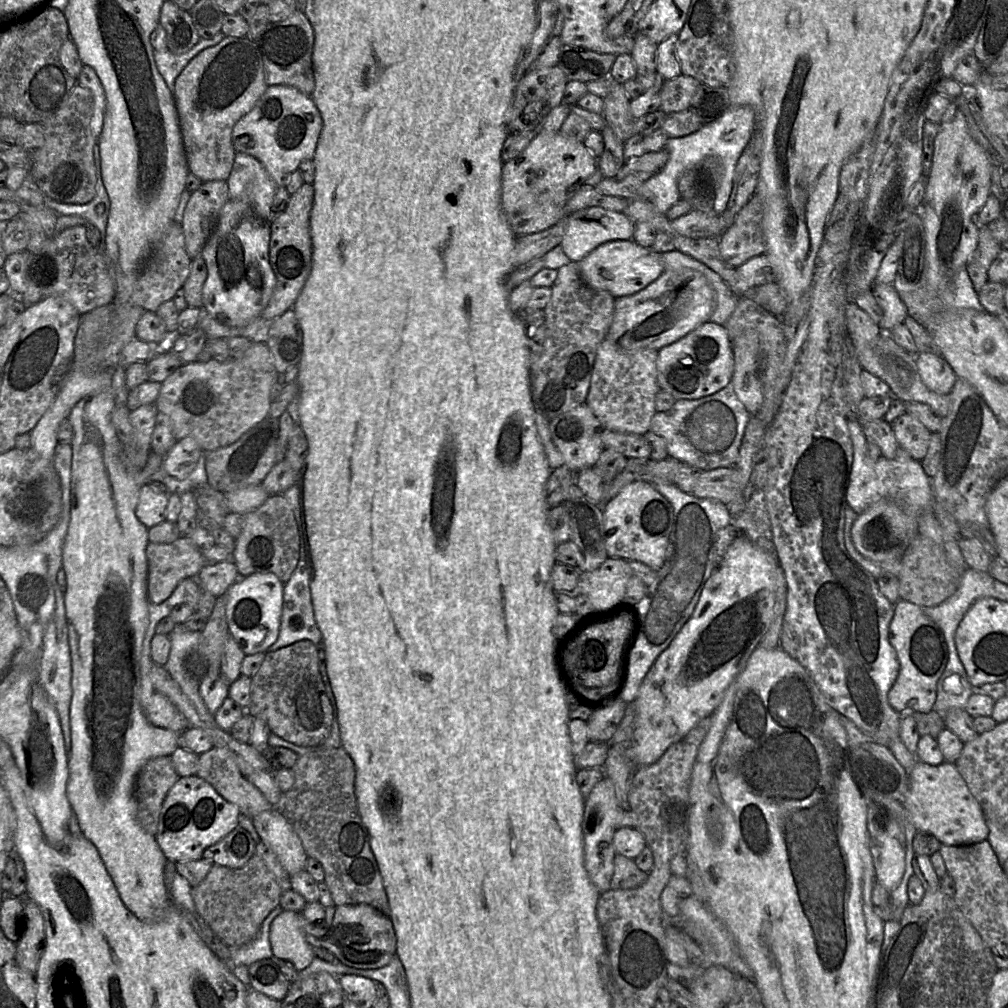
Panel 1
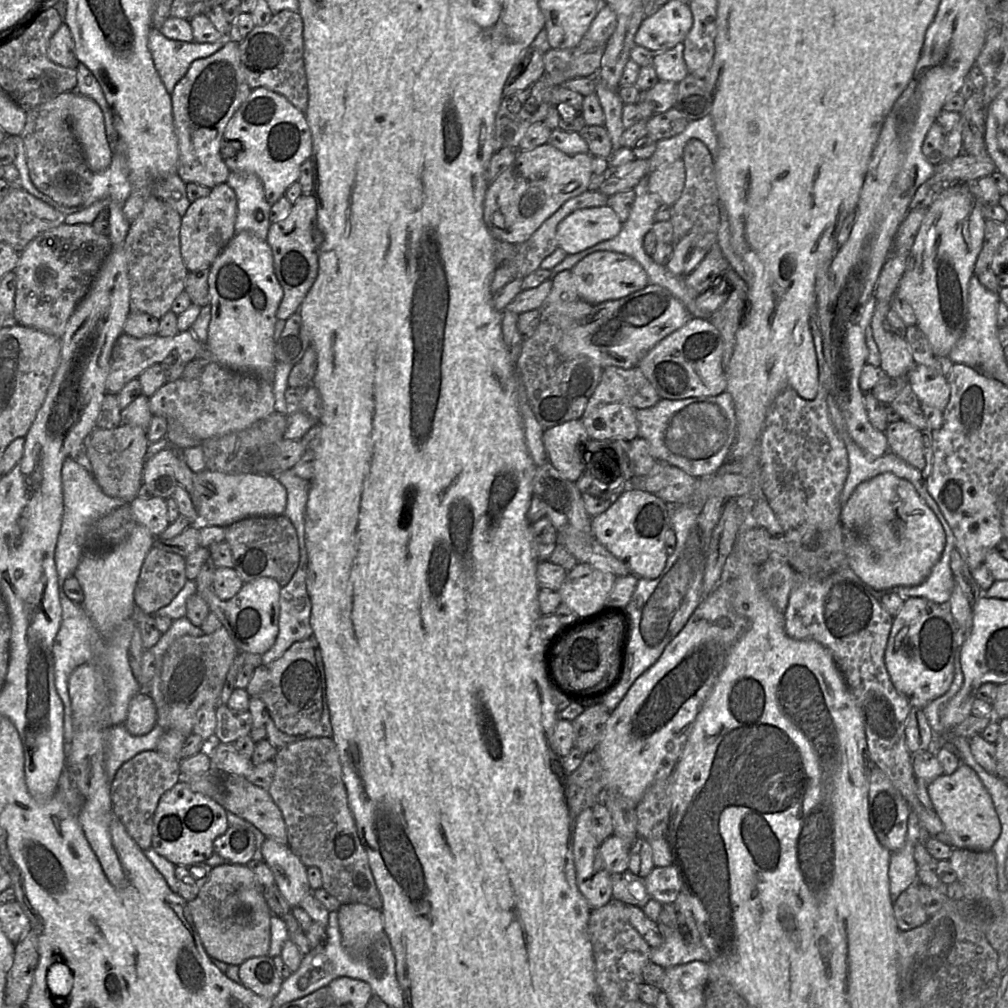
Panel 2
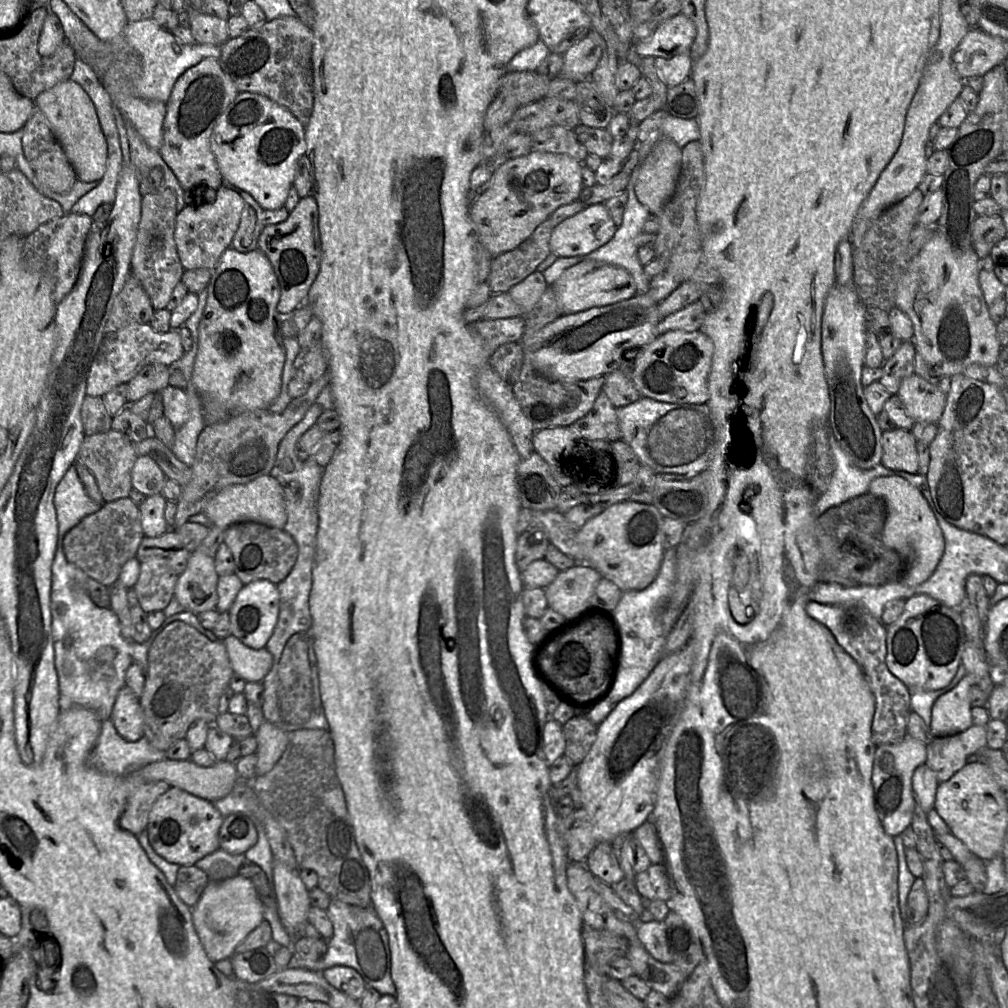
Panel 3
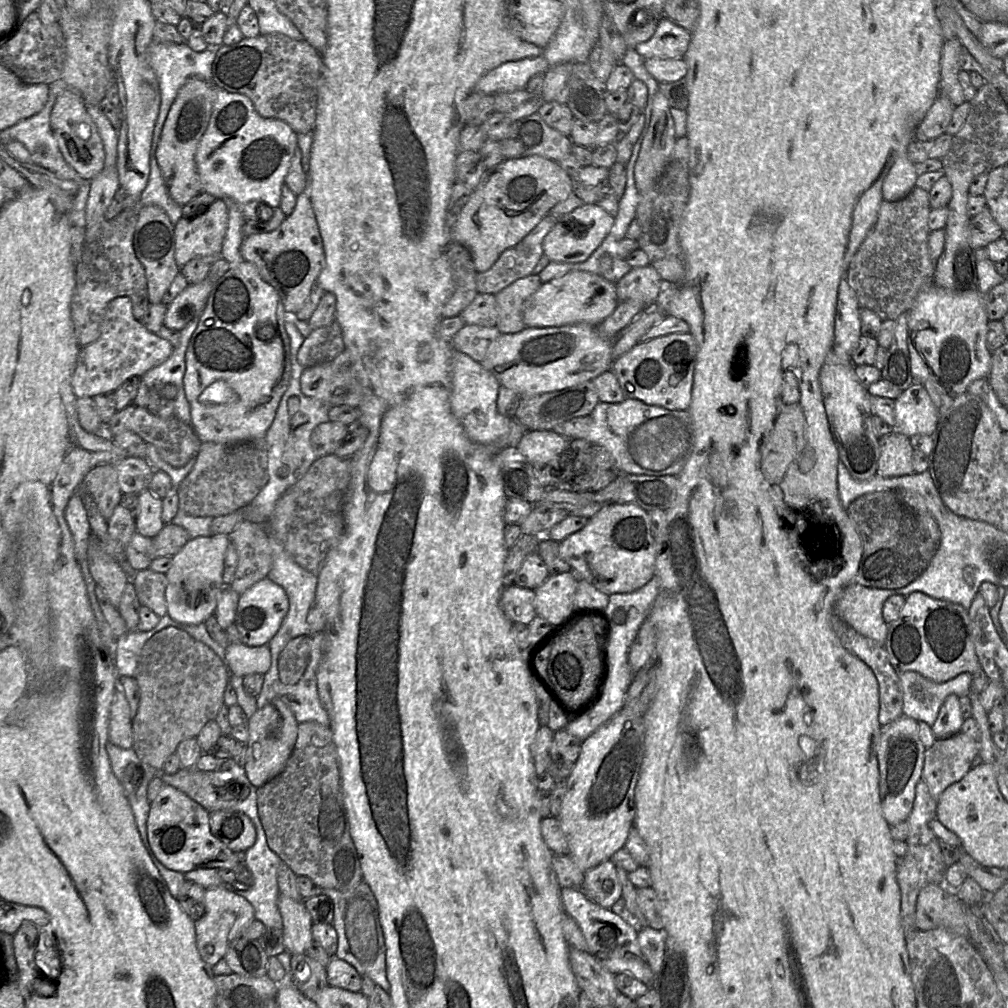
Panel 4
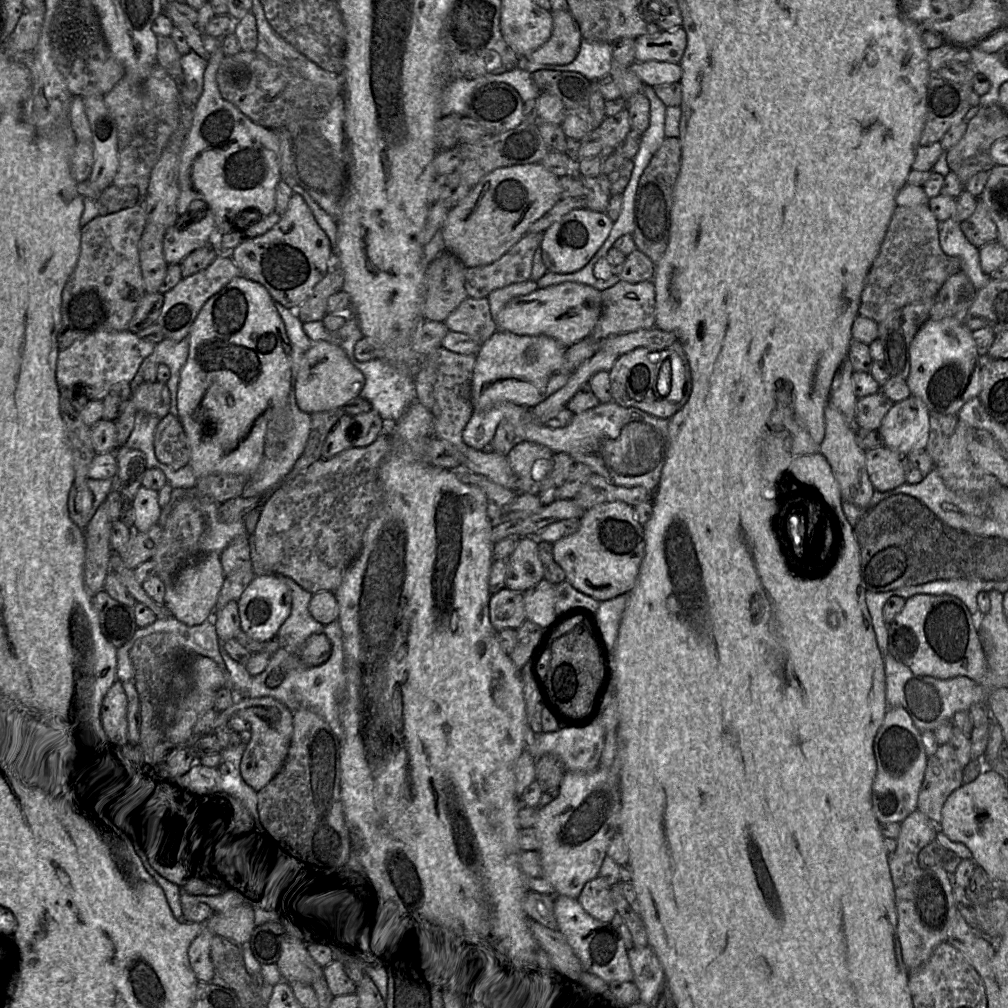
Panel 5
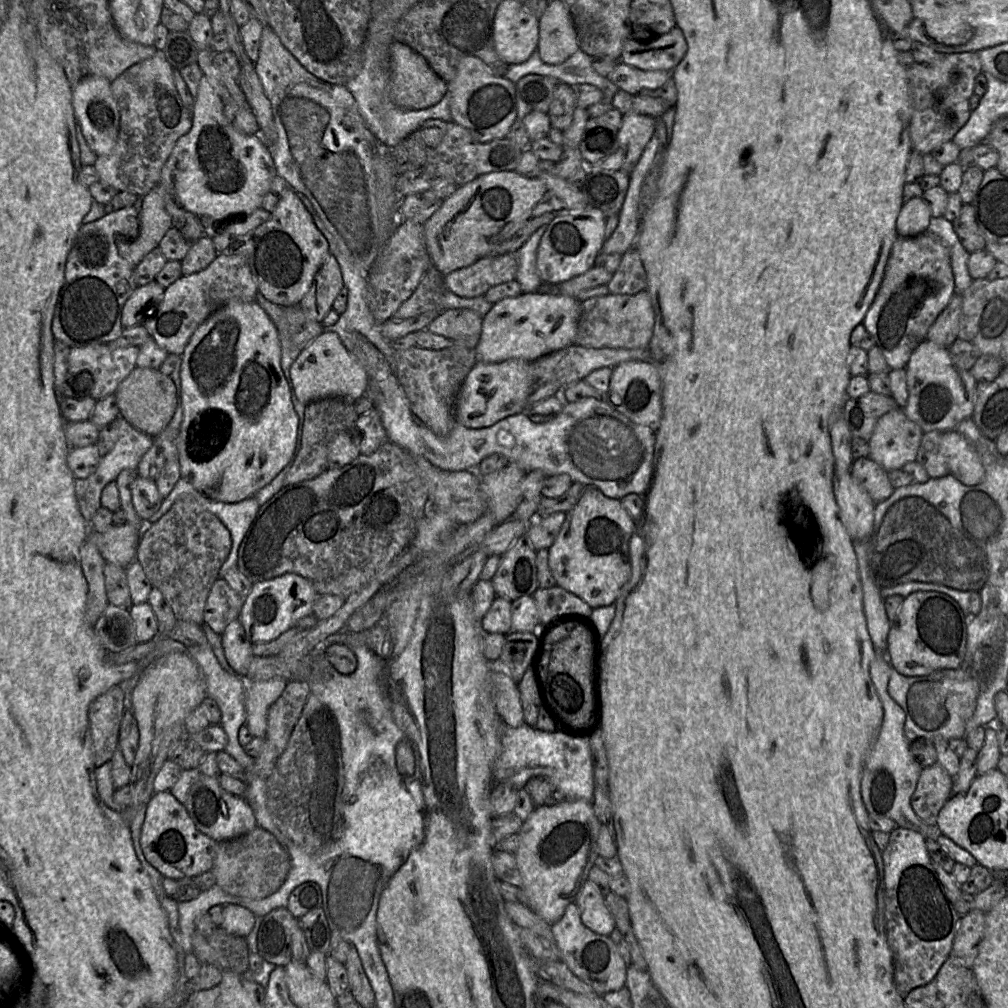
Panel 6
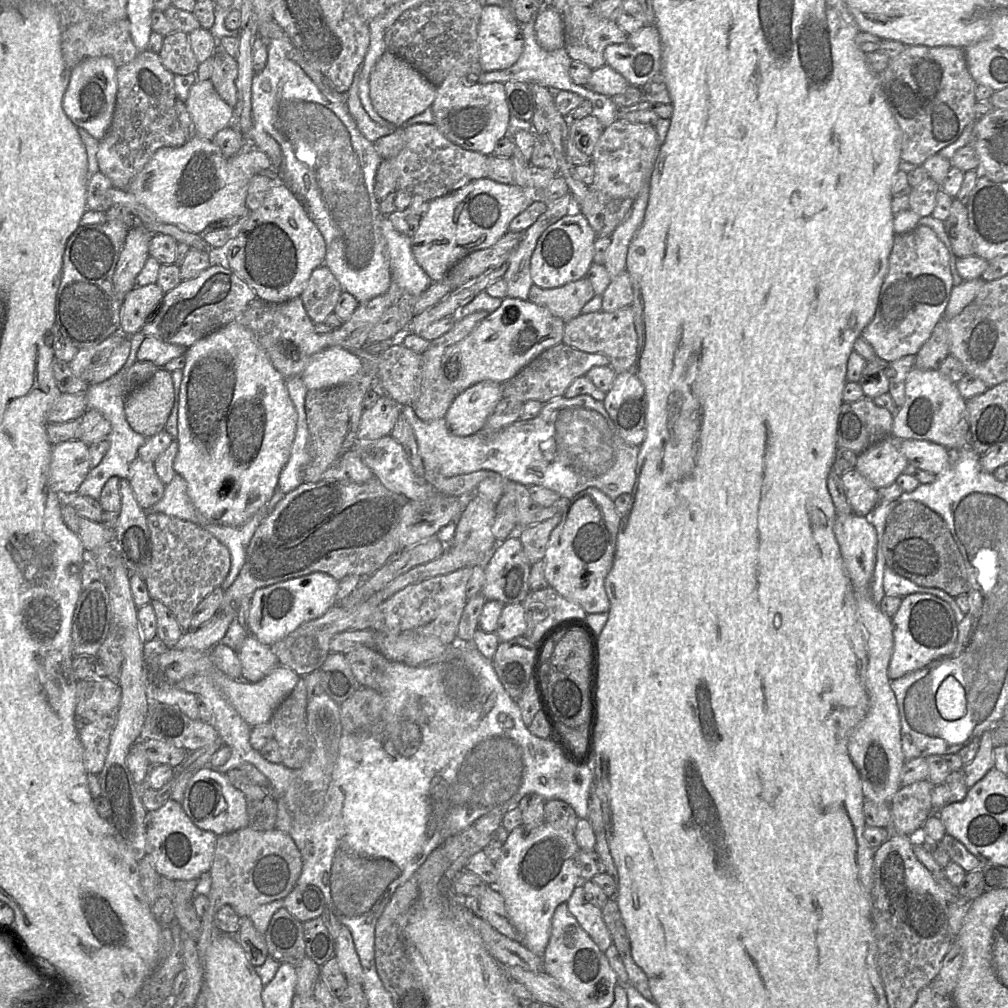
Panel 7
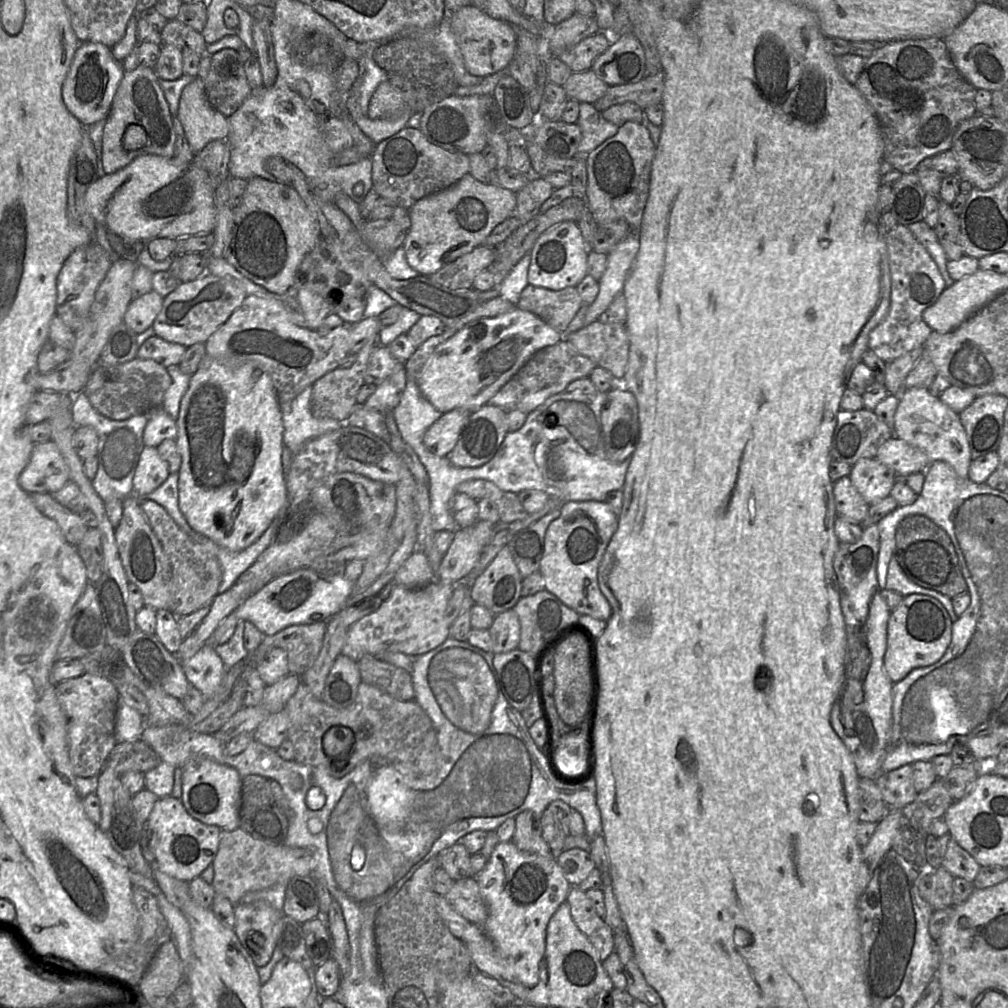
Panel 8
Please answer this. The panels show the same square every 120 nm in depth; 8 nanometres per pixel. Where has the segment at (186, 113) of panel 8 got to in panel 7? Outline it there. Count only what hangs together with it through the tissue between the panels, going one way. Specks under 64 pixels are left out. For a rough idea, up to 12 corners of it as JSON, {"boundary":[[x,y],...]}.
{"boundary":[[210,80],[185,101],[197,136],[212,139],[233,124],[233,108]]}

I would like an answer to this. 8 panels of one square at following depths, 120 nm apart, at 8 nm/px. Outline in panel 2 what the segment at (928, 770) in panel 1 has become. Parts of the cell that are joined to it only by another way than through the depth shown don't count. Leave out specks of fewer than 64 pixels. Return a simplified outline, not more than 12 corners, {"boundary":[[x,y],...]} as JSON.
{"boundary":[[960,764],[927,785],[953,848],[990,851],[992,798]]}

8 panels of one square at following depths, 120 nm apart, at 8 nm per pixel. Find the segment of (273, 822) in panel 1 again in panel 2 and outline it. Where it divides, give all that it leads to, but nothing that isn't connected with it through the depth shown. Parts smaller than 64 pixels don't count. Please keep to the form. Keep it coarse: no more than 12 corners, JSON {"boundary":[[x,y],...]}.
{"boundary":[[270,838],[262,854],[288,905],[312,892],[307,867]]}

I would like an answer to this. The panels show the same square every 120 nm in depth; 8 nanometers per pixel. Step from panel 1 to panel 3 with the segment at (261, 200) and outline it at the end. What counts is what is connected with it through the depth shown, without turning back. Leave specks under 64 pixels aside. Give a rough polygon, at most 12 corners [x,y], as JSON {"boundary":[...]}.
{"boundary":[[228,186],[243,200],[231,247],[258,249],[265,210],[246,191]]}

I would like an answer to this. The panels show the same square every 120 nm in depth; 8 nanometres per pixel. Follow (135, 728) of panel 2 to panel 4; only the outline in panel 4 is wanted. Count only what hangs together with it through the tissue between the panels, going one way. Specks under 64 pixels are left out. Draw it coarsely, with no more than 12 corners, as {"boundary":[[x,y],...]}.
{"boundary":[[119,684],[110,707],[108,740],[133,746],[133,718]]}

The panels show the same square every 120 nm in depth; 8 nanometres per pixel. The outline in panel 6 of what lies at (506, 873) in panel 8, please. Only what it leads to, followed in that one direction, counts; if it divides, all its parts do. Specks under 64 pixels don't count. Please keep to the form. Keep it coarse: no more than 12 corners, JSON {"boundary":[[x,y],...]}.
{"boundary":[[592,801],[535,807],[515,852],[529,908],[549,925],[598,857]]}

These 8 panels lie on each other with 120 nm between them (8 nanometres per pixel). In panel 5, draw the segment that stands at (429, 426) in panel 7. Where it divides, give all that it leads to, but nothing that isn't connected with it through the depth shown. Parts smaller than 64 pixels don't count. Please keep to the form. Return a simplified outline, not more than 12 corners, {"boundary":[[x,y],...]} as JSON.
{"boundary":[[614,401],[555,429],[529,408],[473,416],[488,450],[502,420],[519,442],[566,453],[615,486],[655,491],[668,419]]}

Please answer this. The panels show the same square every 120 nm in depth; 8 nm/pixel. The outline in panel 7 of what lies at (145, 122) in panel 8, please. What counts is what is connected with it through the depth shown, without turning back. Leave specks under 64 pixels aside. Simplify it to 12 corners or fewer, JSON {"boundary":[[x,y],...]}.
{"boundary":[[159,53],[118,68],[99,171],[126,189],[187,142]]}

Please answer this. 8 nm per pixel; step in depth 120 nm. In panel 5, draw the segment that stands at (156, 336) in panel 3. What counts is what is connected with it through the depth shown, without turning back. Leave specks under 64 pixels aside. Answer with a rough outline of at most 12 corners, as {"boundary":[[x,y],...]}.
{"boundary":[[96,331],[58,353],[60,388],[103,400],[155,344]]}

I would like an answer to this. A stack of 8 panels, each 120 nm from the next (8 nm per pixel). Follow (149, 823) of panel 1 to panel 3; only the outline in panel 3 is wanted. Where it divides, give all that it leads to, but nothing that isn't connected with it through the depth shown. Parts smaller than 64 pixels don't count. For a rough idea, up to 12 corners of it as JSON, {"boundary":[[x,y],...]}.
{"boundary":[[164,781],[139,786],[128,798],[120,826],[147,830],[155,801],[171,786]]}

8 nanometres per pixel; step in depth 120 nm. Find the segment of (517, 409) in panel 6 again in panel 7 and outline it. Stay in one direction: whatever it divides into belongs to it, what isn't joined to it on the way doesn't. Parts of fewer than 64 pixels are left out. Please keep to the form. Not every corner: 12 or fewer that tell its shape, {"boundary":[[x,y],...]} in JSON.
{"boundary":[[482,381],[456,395],[444,419],[456,436],[485,427],[501,383]]}

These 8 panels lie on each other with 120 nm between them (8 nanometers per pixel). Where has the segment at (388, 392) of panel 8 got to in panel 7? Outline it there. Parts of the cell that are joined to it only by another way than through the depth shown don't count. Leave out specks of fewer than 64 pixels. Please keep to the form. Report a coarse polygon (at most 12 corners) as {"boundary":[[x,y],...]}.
{"boundary":[[387,394],[364,409],[358,439],[390,435],[402,405]]}

